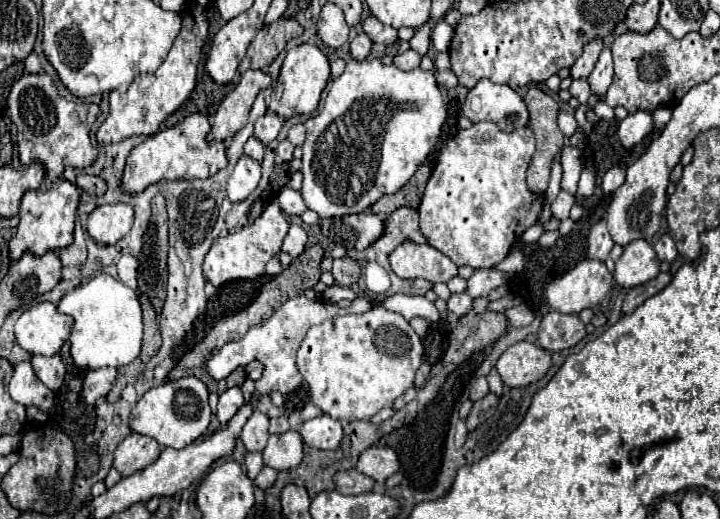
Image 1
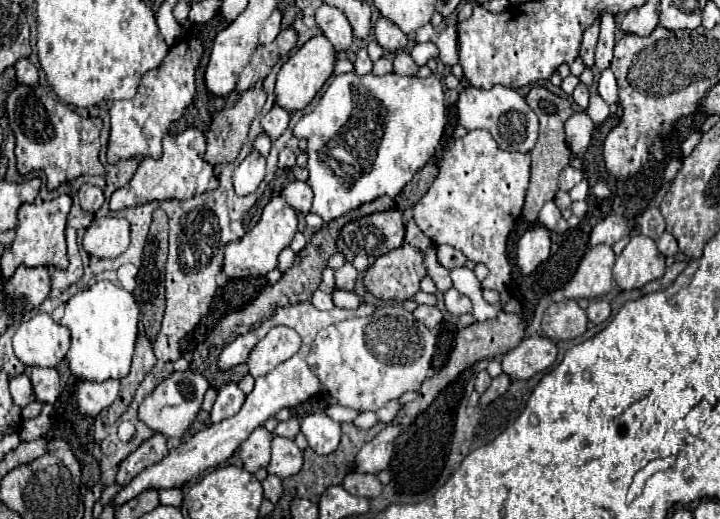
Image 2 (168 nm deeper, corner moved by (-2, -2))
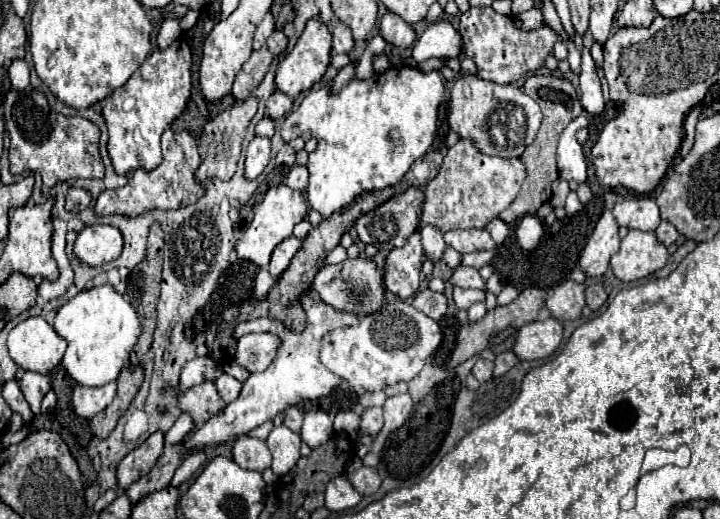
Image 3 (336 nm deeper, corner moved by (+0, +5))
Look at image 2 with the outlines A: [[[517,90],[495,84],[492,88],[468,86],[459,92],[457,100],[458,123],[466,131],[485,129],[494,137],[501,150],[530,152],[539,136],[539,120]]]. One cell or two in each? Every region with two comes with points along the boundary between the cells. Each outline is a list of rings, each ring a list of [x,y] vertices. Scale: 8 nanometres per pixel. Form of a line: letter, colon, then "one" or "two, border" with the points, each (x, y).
A: one

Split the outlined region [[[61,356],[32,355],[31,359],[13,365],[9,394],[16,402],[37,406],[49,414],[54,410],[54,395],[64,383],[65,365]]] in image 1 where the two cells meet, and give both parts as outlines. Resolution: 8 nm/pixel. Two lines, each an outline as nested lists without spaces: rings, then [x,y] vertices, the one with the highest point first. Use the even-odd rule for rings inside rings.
[[[59,354],[47,357],[32,355],[28,361],[30,365],[32,365],[36,377],[48,390],[51,390],[52,393],[56,393],[56,391],[62,387],[66,369]]]
[[[23,361],[13,365],[14,371],[9,382],[9,394],[16,402],[28,406],[37,406],[49,414],[54,410],[54,395],[34,374],[30,362]]]

